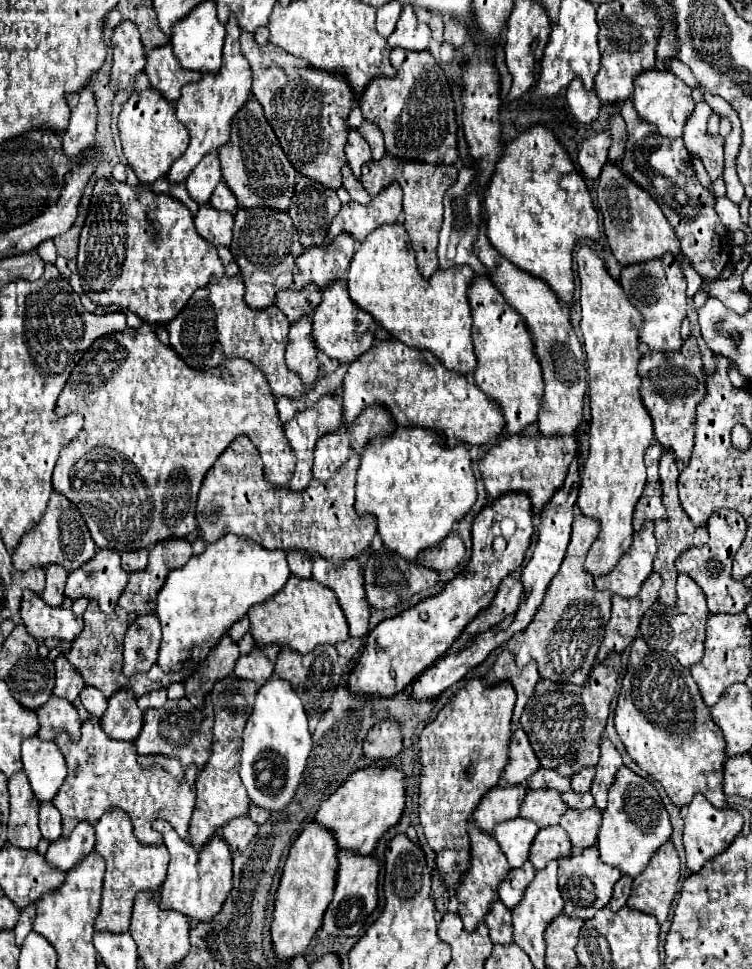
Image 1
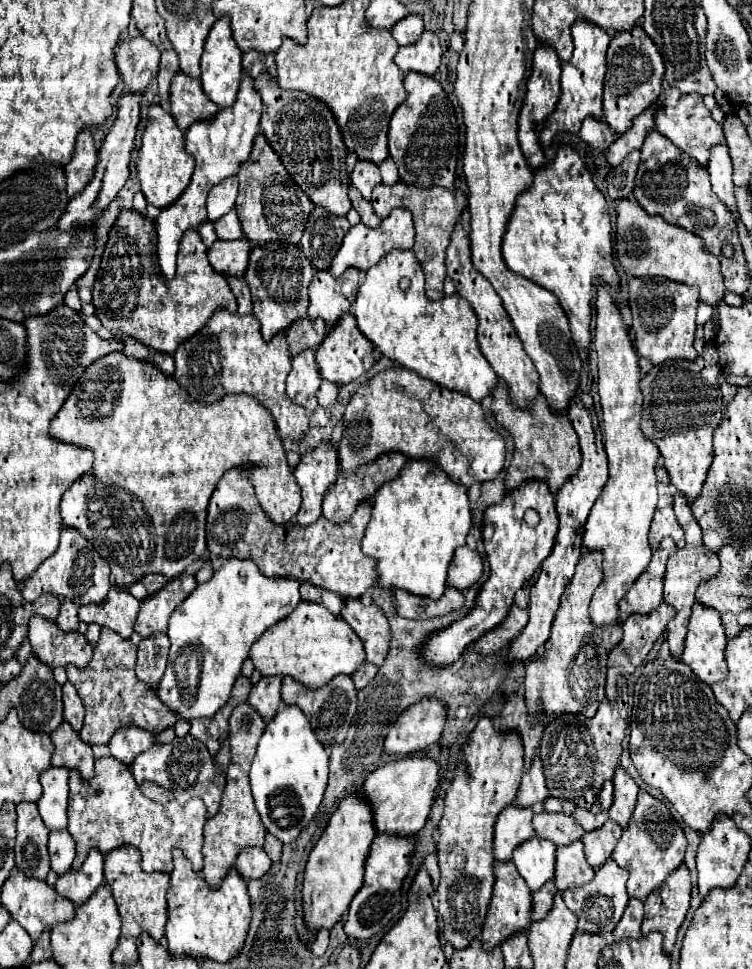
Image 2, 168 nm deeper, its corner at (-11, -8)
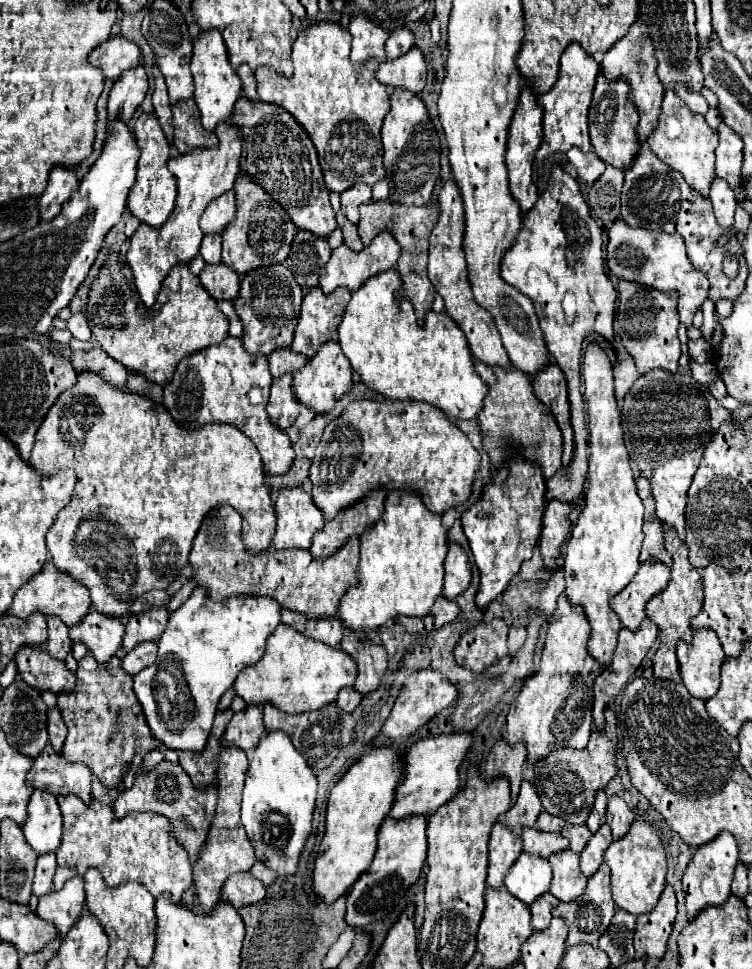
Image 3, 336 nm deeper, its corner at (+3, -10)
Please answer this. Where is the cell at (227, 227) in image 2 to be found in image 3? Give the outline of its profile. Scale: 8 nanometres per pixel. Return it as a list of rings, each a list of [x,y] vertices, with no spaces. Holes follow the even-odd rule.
[[[204,235],[202,245],[200,245],[200,253],[206,263],[218,263],[220,253],[222,253],[222,237],[220,235]]]

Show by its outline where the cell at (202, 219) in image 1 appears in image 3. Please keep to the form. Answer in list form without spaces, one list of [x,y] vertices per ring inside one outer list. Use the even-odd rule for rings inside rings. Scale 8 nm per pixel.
[[[206,263],[200,273],[200,283],[216,299],[236,299],[240,275],[232,267],[224,267],[224,263],[216,263],[216,267],[208,267]]]

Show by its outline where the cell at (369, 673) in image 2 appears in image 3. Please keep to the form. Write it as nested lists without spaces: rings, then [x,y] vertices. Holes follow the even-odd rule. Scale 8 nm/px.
[[[344,687],[344,689],[338,693],[336,703],[338,703],[338,707],[340,707],[342,711],[350,713],[350,711],[354,711],[354,707],[360,703],[360,699],[362,699],[362,695],[360,695],[354,687]]]

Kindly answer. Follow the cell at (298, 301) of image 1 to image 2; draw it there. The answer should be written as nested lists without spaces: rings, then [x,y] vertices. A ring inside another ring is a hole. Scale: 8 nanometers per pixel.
[[[304,319],[298,325],[292,325],[286,331],[290,357],[296,357],[298,353],[302,353],[306,349],[318,349],[318,345],[324,341],[326,333],[328,331],[326,331],[326,325],[322,325],[322,321],[310,323],[308,319]]]

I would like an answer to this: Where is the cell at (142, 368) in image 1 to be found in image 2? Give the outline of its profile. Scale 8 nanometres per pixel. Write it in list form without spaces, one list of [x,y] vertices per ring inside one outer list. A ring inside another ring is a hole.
[[[110,353],[84,371],[66,403],[54,415],[50,435],[62,443],[90,447],[94,451],[92,475],[76,481],[62,497],[62,525],[82,533],[98,555],[108,561],[114,587],[118,589],[128,589],[148,573],[174,579],[188,565],[204,557],[208,501],[222,475],[230,469],[250,467],[248,479],[254,485],[256,499],[276,525],[292,523],[300,509],[300,489],[286,463],[282,441],[274,433],[270,413],[258,401],[238,395],[224,397],[214,405],[190,401],[172,377],[166,377],[152,363],[128,359],[122,353]],[[120,491],[130,493],[138,503],[122,503],[126,499]]]

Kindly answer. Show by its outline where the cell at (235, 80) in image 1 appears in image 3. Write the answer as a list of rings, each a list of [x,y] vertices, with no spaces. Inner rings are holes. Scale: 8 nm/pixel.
[[[220,123],[214,129],[218,137],[216,147],[198,147],[196,151],[190,151],[188,155],[178,155],[168,161],[168,169],[176,175],[178,179],[178,199],[172,215],[168,217],[168,223],[164,227],[148,227],[140,223],[136,233],[130,239],[130,247],[126,253],[126,265],[132,267],[134,273],[134,285],[136,291],[140,293],[140,299],[144,301],[146,307],[152,307],[156,301],[156,295],[160,291],[160,285],[166,277],[166,273],[176,265],[176,263],[188,263],[192,257],[196,257],[200,249],[200,241],[204,237],[202,229],[198,227],[198,219],[206,205],[216,197],[222,195],[224,191],[232,189],[234,179],[240,171],[240,127],[230,127],[230,123]]]

